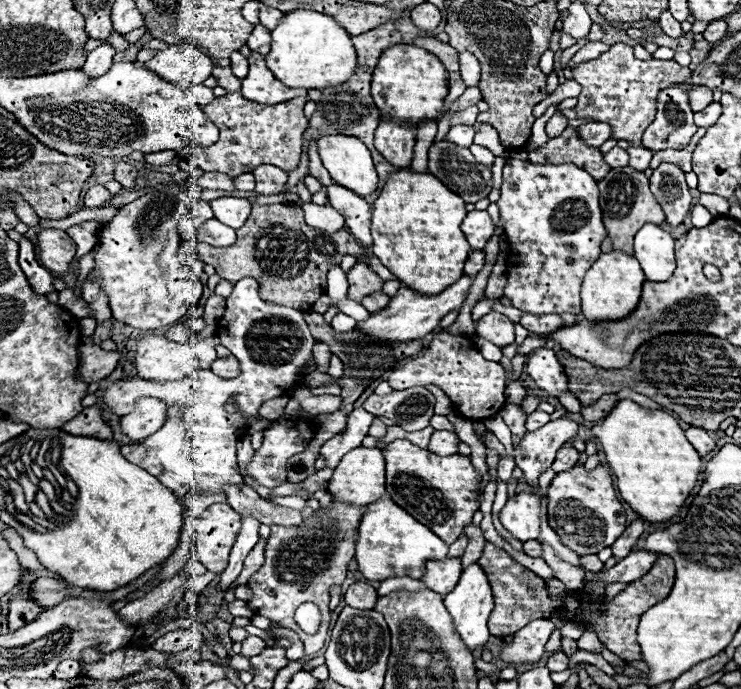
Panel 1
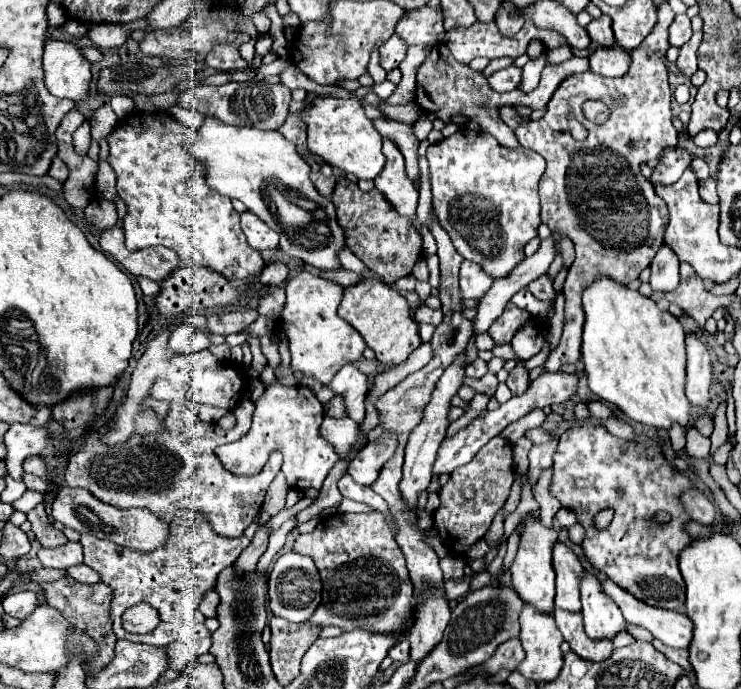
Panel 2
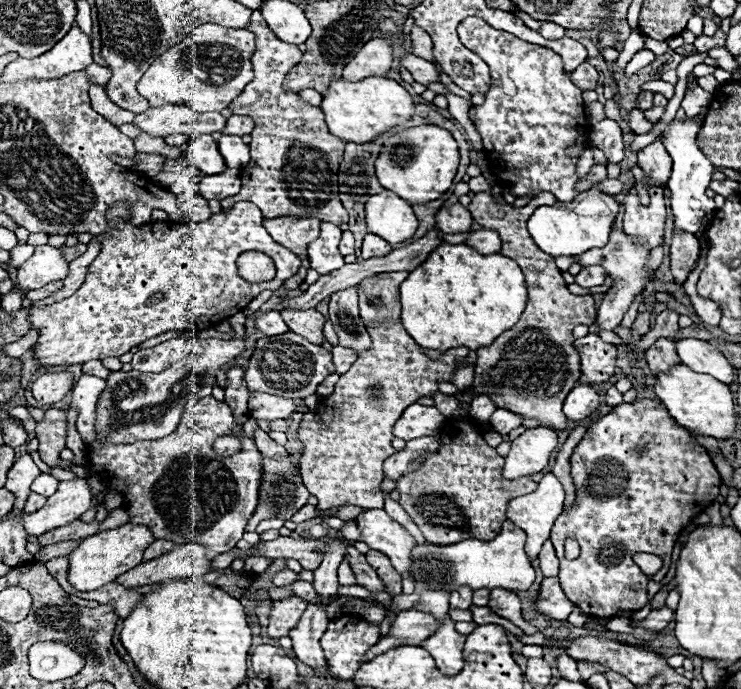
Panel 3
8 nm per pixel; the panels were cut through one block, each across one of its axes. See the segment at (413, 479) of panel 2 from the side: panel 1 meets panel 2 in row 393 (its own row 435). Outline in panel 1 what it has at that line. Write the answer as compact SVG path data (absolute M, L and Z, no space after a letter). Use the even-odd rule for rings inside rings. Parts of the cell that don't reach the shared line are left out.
M436 430L432 434L428 450L438 454L438 456L450 456L450 454L458 452L458 444L460 444L460 438L454 432L450 432L450 430Z

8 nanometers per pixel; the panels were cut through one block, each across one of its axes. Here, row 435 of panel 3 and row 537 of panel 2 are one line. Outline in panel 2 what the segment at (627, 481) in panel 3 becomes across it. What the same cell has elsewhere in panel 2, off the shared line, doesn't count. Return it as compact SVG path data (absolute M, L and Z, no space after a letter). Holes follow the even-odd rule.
M584 422L568 428L560 436L552 470L554 470L554 480L550 490L564 508L576 512L578 522L586 528L586 538L582 542L582 548L586 558L592 562L592 566L604 572L612 582L616 582L618 586L634 594L638 600L666 610L680 610L684 606L684 580L678 570L676 558L692 538L684 532L684 524L688 522L688 516L682 510L678 496L694 486L688 478L684 478L664 460L664 456L660 454L660 446L644 436L638 436L636 442L626 442L612 436L600 424ZM606 508L614 510L614 518L608 528L598 530L594 526L594 516ZM658 512L668 512L672 520L666 524L656 522L654 516Z

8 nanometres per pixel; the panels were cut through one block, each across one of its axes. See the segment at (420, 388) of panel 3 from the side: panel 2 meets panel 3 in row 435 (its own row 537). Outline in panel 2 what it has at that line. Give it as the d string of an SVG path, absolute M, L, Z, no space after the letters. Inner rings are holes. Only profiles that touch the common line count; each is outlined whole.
M382 512L324 516L314 532L296 538L294 550L312 556L322 580L322 602L308 620L312 626L362 628L376 634L398 634L406 628L412 582L402 550Z

